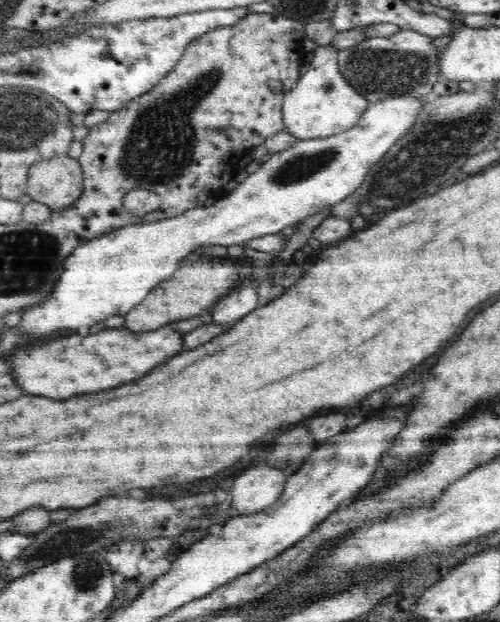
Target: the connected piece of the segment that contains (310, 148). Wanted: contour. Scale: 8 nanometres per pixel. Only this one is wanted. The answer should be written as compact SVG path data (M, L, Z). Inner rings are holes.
M405 95L369 102L358 123L349 130L325 138L297 139L293 146L272 153L269 160L256 172L248 175L230 194L218 197L209 207L197 206L173 218L124 226L77 246L73 254L63 262L63 272L53 292L48 294L49 298L45 298L45 302L37 306L21 309L20 322L16 327L38 340L65 330L86 332L93 324L104 321L109 316L124 316L131 308L137 307L148 296L150 290L169 278L170 273L178 270L183 258L193 254L200 247L210 245L229 247L245 244L253 238L264 235L278 234L286 226L321 212L325 206L332 206L345 200L362 185L366 174L387 154L387 151L407 134L407 130L413 128L427 100L429 98L419 99Z

